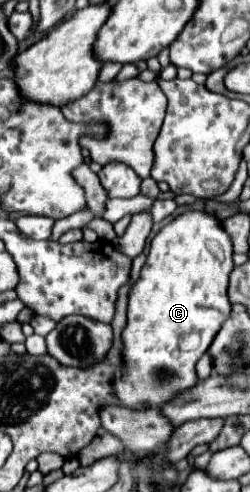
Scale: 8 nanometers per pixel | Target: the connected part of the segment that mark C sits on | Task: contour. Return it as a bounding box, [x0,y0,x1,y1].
[116,209,234,409]

